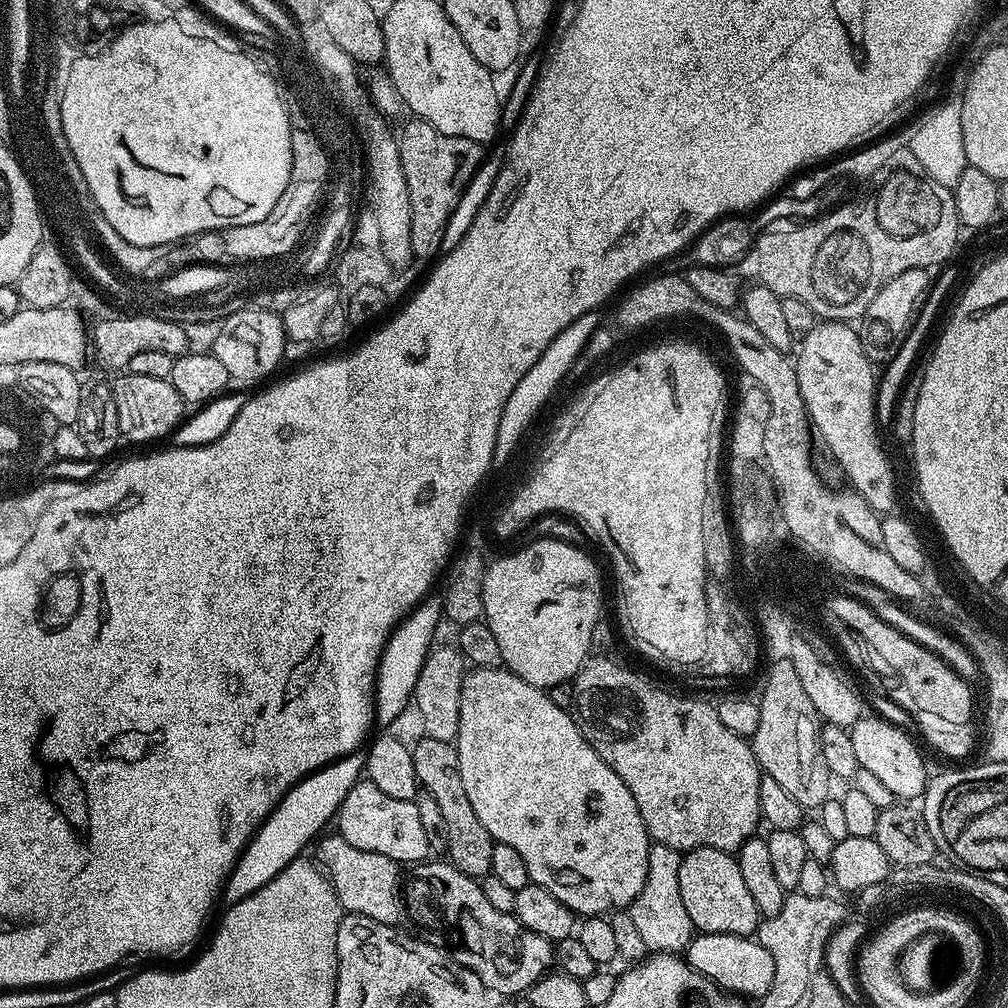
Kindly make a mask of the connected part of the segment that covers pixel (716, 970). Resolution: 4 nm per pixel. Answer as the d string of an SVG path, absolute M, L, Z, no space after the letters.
M701 932L693 935L689 942L686 959L698 974L702 974L717 988L733 996L762 998L774 982L774 958L770 950L766 950L764 943L756 938Z

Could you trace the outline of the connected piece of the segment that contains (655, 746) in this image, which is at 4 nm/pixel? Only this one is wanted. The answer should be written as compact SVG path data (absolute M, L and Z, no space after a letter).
M598 656L585 660L584 665L580 667L580 673L576 675L574 681L574 691L576 693L576 703L574 705L574 716L580 726L580 733L594 746L594 750L626 782L634 802L638 802L638 814L642 814L642 822L646 822L646 830L649 837L657 844L665 844L676 849L683 854L690 852L694 848L713 848L723 852L735 853L742 845L757 835L761 827L762 817L760 807L758 806L758 786L760 785L760 763L756 761L756 756L752 752L751 743L745 737L734 734L734 730L729 730L722 718L718 718L715 707L711 703L707 704L704 700L691 700L688 696L675 696L672 692L667 692L664 688L659 688L656 684L651 684L644 676L639 676L636 672L631 672L628 668L623 668L615 658L608 656Z

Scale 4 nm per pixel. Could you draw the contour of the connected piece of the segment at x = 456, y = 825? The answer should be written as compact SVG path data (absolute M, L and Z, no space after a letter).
M425 736L424 739L411 747L414 758L414 774L416 783L430 798L438 802L442 810L443 820L447 823L449 848L447 859L458 870L462 870L473 878L483 878L491 873L490 854L493 838L478 822L478 814L474 814L474 806L470 806L470 798L462 787L462 774L458 770L458 754L453 742L438 742L438 738Z

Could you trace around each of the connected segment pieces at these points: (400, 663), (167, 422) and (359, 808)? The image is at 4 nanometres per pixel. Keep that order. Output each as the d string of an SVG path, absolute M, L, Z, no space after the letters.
M429 594L400 621L392 630L392 637L386 642L380 665L376 668L376 714L375 723L387 726L398 714L414 700L418 674L429 652L434 647L436 627L444 615L444 597L440 594Z
M120 374L110 387L114 394L114 406L118 410L118 430L125 441L148 444L151 440L171 437L186 416L184 399L174 390L171 379L146 378L143 374Z
M366 778L357 780L350 794L346 794L338 813L339 820L338 834L346 838L350 846L358 846L358 850L386 854L386 858L397 862L420 862L429 855L416 800L390 798L390 794L382 794L382 790L378 790L378 786Z

